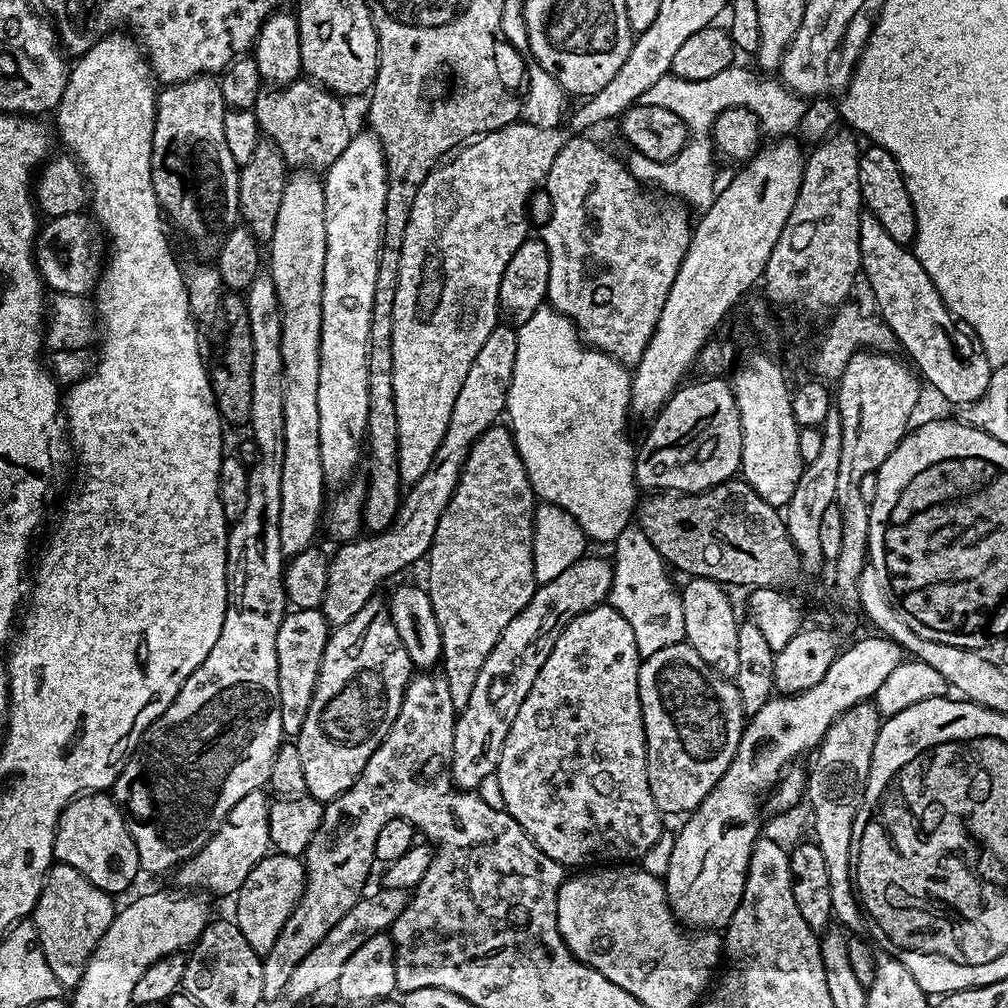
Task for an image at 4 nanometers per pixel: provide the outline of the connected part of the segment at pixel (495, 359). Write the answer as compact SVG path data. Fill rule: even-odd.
M508 322L497 323L496 328L490 330L490 338L486 338L482 350L478 350L474 362L470 362L466 382L462 382L462 390L458 390L458 398L454 398L450 424L446 426L442 446L438 446L438 454L434 454L430 470L426 470L426 474L422 474L422 478L418 478L418 482L403 493L396 519L385 532L341 543L340 549L331 553L326 594L319 606L329 625L350 622L350 618L354 618L354 614L358 614L358 610L362 610L362 606L377 595L376 587L387 576L396 576L427 557L434 542L434 530L438 530L438 522L458 486L460 471L464 469L474 442L499 421L496 420L499 416L501 419L505 415L514 374L514 354L518 354L516 328Z

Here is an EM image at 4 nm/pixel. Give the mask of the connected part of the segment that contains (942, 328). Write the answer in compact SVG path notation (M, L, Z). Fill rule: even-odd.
M867 214L861 215L860 218L860 267L863 279L868 279L868 288L872 291L877 306L880 307L879 319L896 335L897 345L901 349L904 347L903 355L911 361L915 371L923 377L926 384L926 379L928 379L929 386L938 395L945 396L950 403L960 404L959 406L967 406L978 398L982 398L982 394L986 394L986 386L990 386L993 361L986 358L980 341L967 327L961 326L956 317L948 311L930 274L922 270L922 262L918 262L915 251L911 247L894 242L894 238L886 234L882 222L878 222L878 218Z

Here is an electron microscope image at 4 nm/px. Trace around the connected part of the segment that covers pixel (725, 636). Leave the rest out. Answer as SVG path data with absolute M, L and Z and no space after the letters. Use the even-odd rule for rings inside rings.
M701 576L689 579L688 585L680 592L680 601L684 611L684 635L683 639L694 650L698 650L698 658L706 662L719 675L725 678L734 678L738 674L738 630L741 621L736 620L736 612L732 609L732 600L727 596L725 585L717 580L707 580Z

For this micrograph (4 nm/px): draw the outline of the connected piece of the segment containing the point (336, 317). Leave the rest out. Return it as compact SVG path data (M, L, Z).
M357 131L352 141L338 154L338 158L331 164L322 176L324 182L324 209L326 210L326 266L324 267L324 285L322 286L322 330L320 331L320 365L318 366L318 438L320 439L320 457L324 479L329 485L344 486L353 479L352 471L356 463L362 460L362 445L368 431L368 339L370 338L370 322L372 321L372 307L374 306L374 290L378 282L380 269L380 249L384 243L384 211L388 197L388 167L384 161L384 151L378 137L371 131Z

